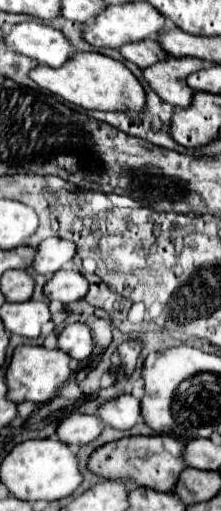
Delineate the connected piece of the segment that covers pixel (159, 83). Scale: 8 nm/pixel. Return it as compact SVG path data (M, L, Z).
M169 57L167 61L159 61L151 67L147 67L143 73L145 73L145 79L149 81L149 85L157 91L157 95L163 101L167 101L175 107L189 107L195 91L185 83L185 79L191 73L201 71L203 67L205 67L205 61L201 61L201 59Z

